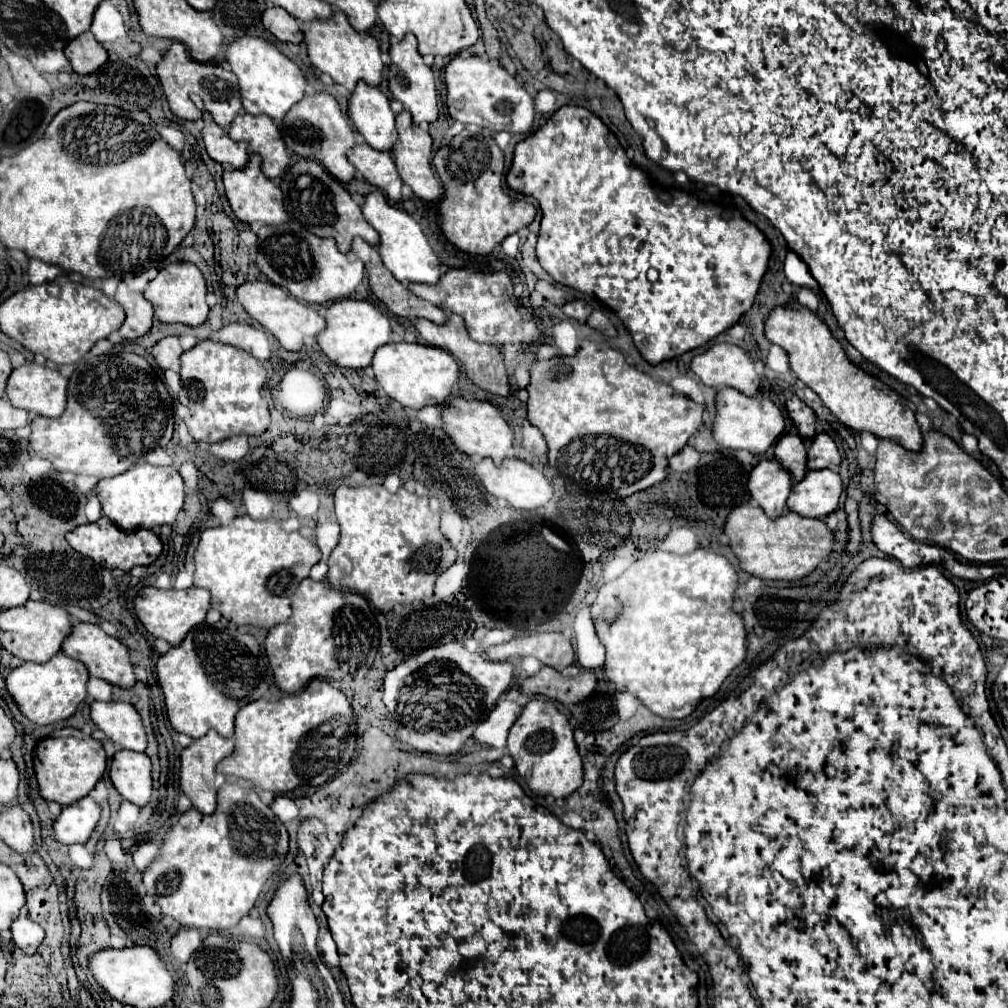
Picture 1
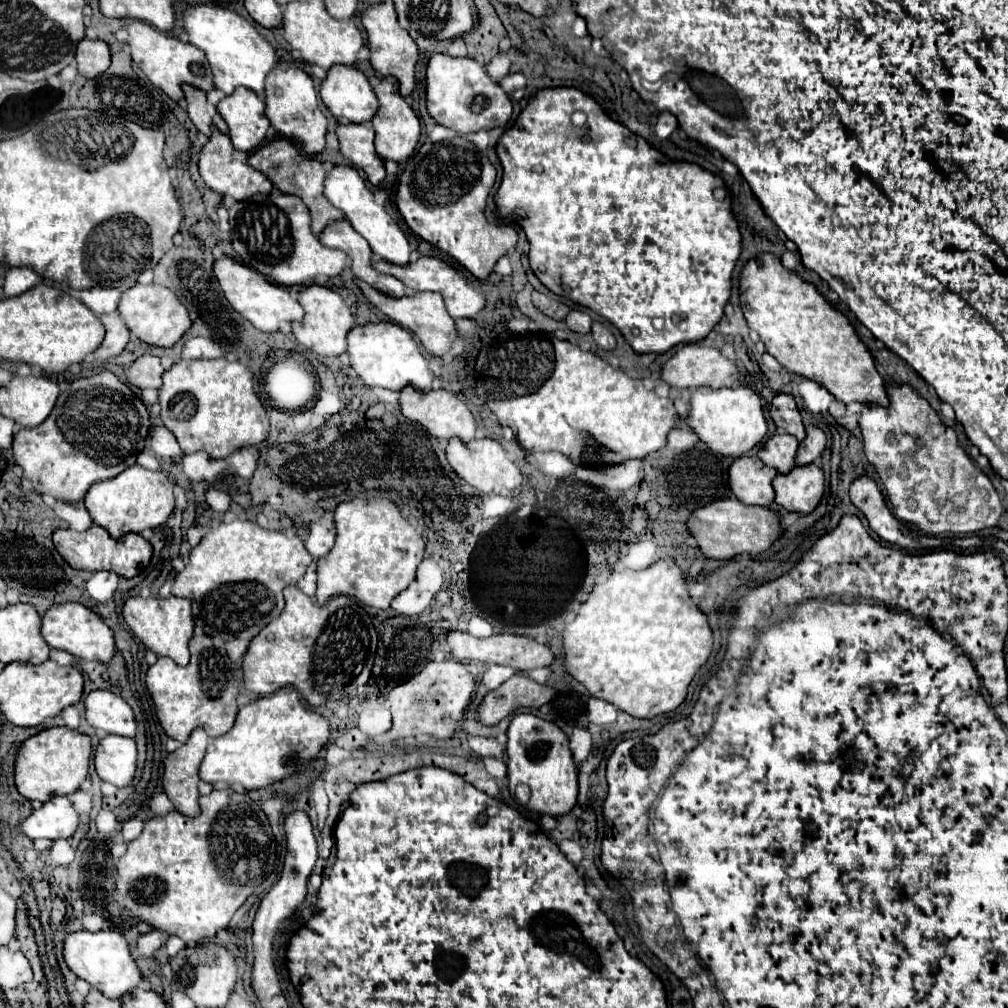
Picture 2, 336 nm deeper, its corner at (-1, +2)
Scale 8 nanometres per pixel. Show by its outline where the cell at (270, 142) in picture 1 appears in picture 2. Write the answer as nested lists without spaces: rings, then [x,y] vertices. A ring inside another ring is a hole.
[[[237,89],[217,105],[219,115],[229,125],[229,137],[235,149],[253,153],[265,141],[269,121],[265,117],[265,101],[251,89]]]

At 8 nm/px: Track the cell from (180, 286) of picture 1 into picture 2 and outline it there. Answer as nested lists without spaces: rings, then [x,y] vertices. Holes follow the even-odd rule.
[[[137,283],[135,287],[127,289],[121,297],[119,313],[125,319],[125,323],[129,325],[129,329],[141,341],[151,343],[151,345],[161,345],[161,347],[175,345],[181,339],[181,335],[191,327],[187,307],[179,301],[179,297],[171,289],[157,285],[157,283],[151,283],[151,285]]]

